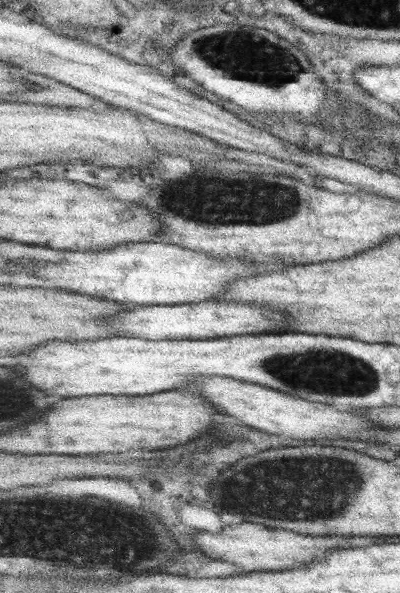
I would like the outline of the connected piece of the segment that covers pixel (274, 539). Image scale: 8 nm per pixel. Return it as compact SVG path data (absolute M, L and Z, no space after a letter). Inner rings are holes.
M250 521L234 526L225 525L219 533L200 532L202 534L194 534L194 540L198 538L200 548L204 548L216 560L233 563L250 573L294 570L316 560L324 560L329 552L342 549L343 540L345 540L345 537L336 535L312 536L300 534L293 530L273 529Z

